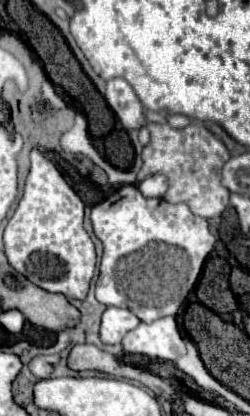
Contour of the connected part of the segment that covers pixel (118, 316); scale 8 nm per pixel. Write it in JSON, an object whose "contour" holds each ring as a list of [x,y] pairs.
{"contour":[[[110,306],[102,314],[102,328],[100,328],[100,340],[104,344],[118,344],[122,338],[134,330],[140,324],[140,320],[126,308]]]}

